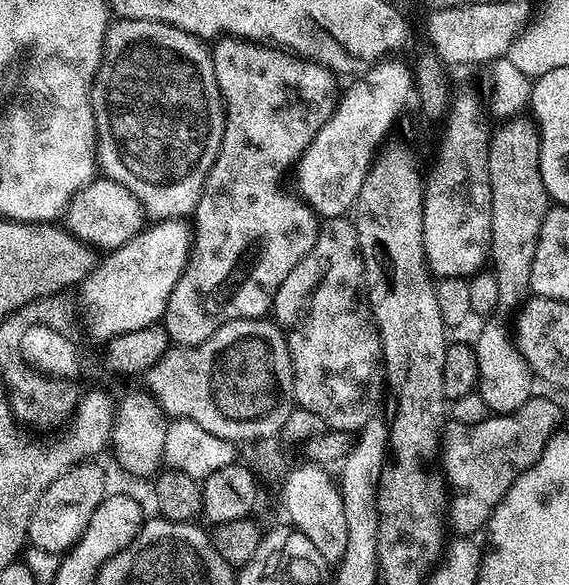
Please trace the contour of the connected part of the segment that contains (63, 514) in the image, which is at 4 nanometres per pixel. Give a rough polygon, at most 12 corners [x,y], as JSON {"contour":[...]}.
{"contour":[[89,460],[58,476],[28,521],[28,542],[63,555],[106,496]]}

